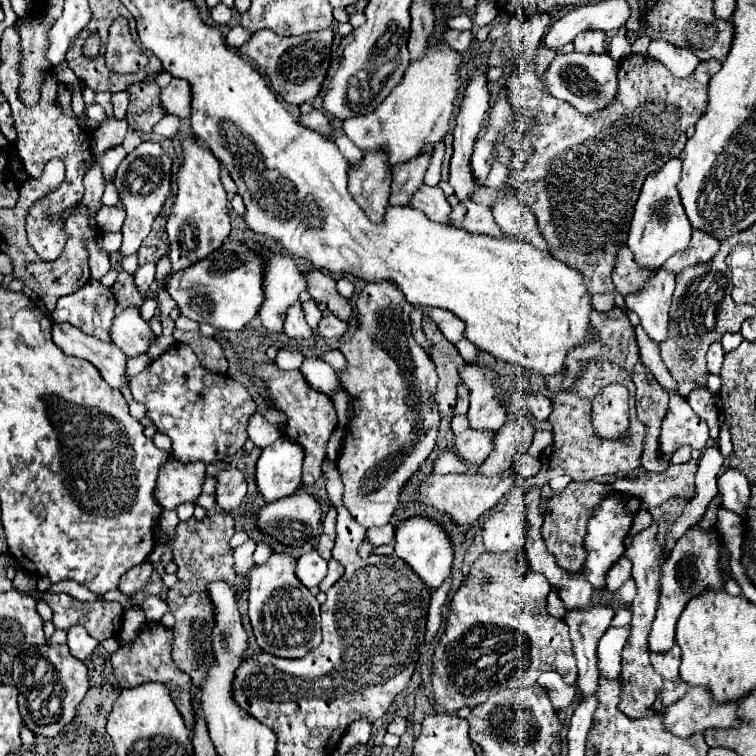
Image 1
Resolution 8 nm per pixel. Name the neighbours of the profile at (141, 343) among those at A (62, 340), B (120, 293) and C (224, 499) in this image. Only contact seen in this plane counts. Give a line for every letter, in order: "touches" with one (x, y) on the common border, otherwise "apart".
A: touches (119, 349)
B: touches (128, 306)
C: apart

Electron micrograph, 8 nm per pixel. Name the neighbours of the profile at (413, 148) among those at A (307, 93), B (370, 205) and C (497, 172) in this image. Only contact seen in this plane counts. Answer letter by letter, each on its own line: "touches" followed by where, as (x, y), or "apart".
A: apart
B: touches (379, 150)
C: apart

